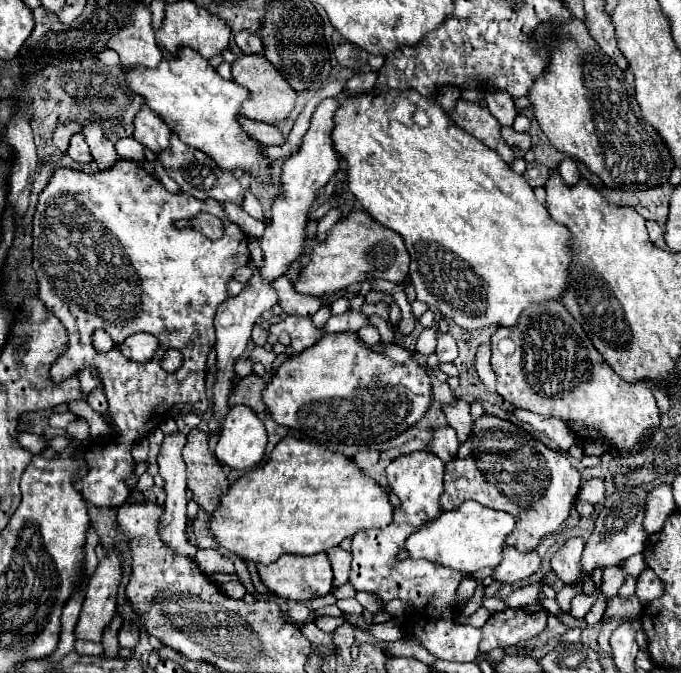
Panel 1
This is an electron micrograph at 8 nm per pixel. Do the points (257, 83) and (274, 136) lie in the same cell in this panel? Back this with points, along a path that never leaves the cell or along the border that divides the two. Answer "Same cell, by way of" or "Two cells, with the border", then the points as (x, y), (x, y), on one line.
Two cells, with the border (242, 115), (246, 116), (247, 118), (250, 118), (251, 120), (277, 125)

